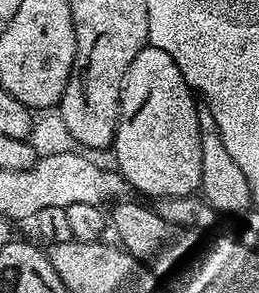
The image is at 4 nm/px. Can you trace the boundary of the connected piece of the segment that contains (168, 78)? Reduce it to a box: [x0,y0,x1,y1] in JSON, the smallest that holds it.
[111,46,203,198]

